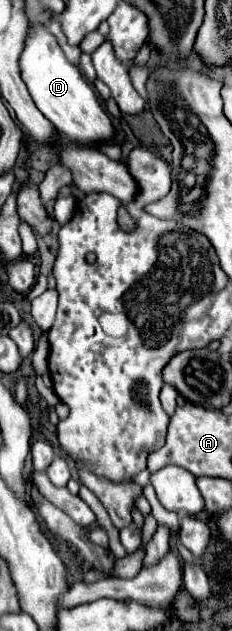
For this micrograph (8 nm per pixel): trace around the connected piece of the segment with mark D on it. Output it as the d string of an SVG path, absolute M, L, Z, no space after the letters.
M30 25L28 27L28 35L26 35L26 41L24 41L24 51L20 53L18 63L20 63L20 77L26 83L26 87L28 87L30 95L32 95L36 107L72 143L76 143L76 145L98 145L102 141L112 139L112 135L114 135L112 121L106 115L106 111L102 109L102 105L98 103L98 97L96 97L94 87L82 77L82 73L72 63L68 63L68 59L64 57L62 49L60 49L60 45L56 41L56 37L44 25Z

